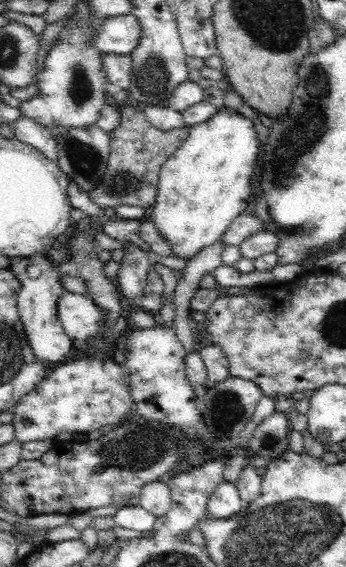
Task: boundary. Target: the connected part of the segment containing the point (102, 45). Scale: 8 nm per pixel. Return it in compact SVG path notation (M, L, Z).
M136 16L107 17L96 28L94 46L103 54L132 55L141 35L142 28Z

